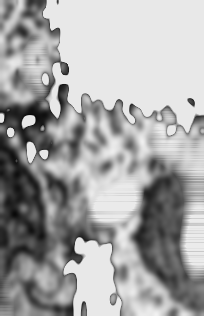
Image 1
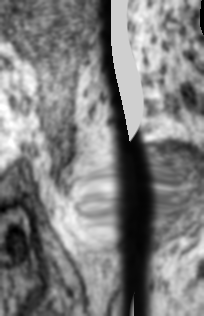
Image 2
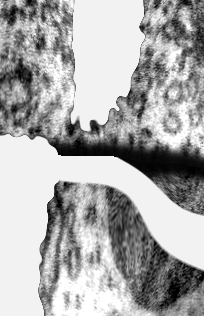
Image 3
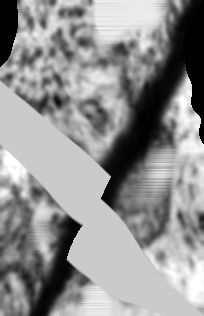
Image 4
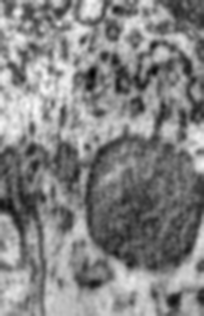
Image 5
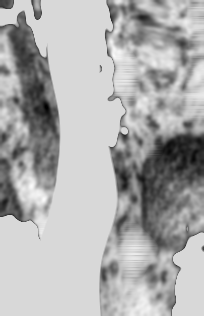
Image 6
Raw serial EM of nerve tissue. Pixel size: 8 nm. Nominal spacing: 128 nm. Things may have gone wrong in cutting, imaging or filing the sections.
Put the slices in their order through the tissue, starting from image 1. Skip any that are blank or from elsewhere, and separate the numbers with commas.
1, 3, 4, 5, 6, 2

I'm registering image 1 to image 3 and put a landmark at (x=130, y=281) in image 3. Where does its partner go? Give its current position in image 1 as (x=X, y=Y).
(x=154, y=276)

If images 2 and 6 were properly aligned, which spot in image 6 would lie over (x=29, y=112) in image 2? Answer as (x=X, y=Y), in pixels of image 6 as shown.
(x=13, y=114)

